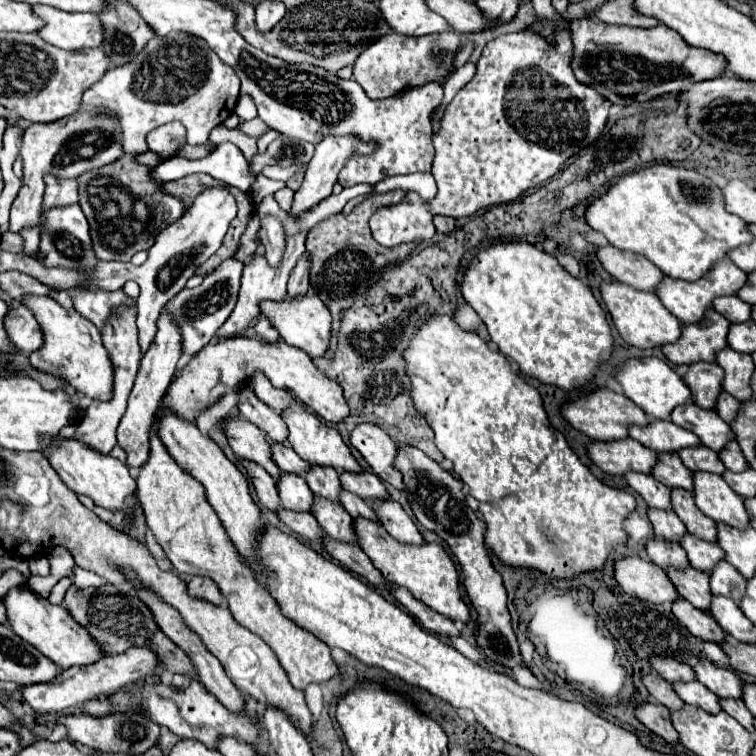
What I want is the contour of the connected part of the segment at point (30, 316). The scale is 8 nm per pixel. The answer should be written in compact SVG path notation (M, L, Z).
M24 305L10 309L10 315L6 315L6 331L10 331L14 345L20 347L20 351L26 351L26 355L40 349L44 343L44 333L34 313Z

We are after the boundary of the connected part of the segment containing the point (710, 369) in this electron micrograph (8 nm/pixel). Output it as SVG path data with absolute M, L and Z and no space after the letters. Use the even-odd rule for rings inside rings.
M704 361L694 363L682 375L682 381L690 389L696 405L704 409L714 409L714 399L722 389L722 367L718 367L716 363L704 363Z

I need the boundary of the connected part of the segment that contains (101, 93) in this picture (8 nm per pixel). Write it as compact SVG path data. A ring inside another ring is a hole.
M172 31L166 37L152 37L130 63L110 67L106 75L84 93L82 109L114 109L122 127L124 151L144 153L146 135L154 127L170 121L184 123L190 145L206 143L210 131L234 113L238 93L238 75L230 65L220 61L204 39Z

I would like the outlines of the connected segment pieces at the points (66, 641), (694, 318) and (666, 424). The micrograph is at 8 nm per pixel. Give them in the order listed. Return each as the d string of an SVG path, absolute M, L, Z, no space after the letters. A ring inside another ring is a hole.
M26 587L10 589L4 603L8 613L8 623L14 629L14 633L20 635L24 641L28 641L32 647L36 647L60 669L70 669L74 665L92 665L104 657L104 651L96 643L96 639L88 633L86 627L74 621L70 611L66 611L64 607L48 603L48 599L42 599L40 595L32 593Z
M720 259L718 263L714 263L714 267L708 271L708 275L698 281L682 281L682 279L664 277L658 283L654 293L658 295L662 305L674 317L678 317L680 323L698 323L698 321L702 321L704 311L712 305L712 299L716 299L720 295L734 295L738 291L738 287L742 287L742 283L746 283L746 273L742 269L738 269L734 263L730 263L730 259Z
M650 419L650 423L646 427L630 425L628 435L656 453L660 453L660 451L676 453L682 447L700 445L700 439L696 435L692 435L690 431L678 427L670 421L658 421L658 419Z

